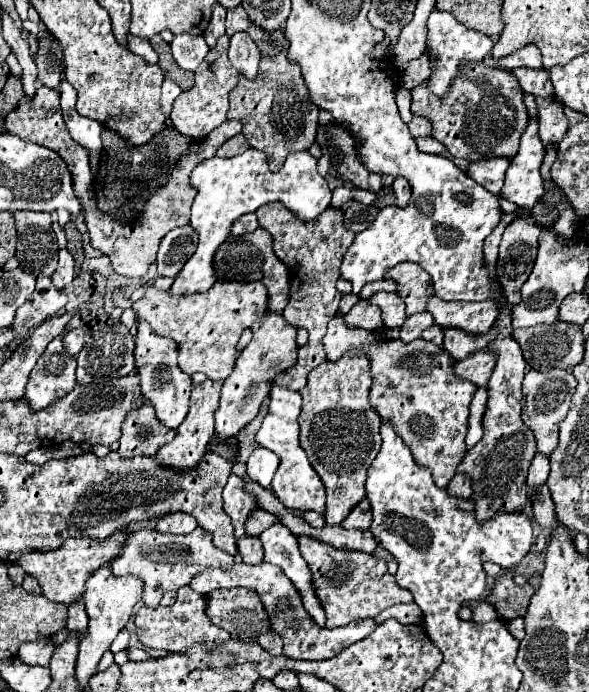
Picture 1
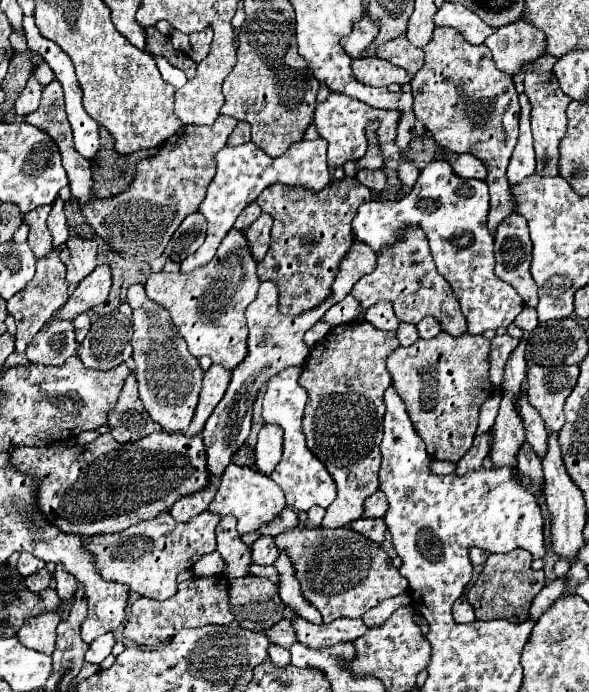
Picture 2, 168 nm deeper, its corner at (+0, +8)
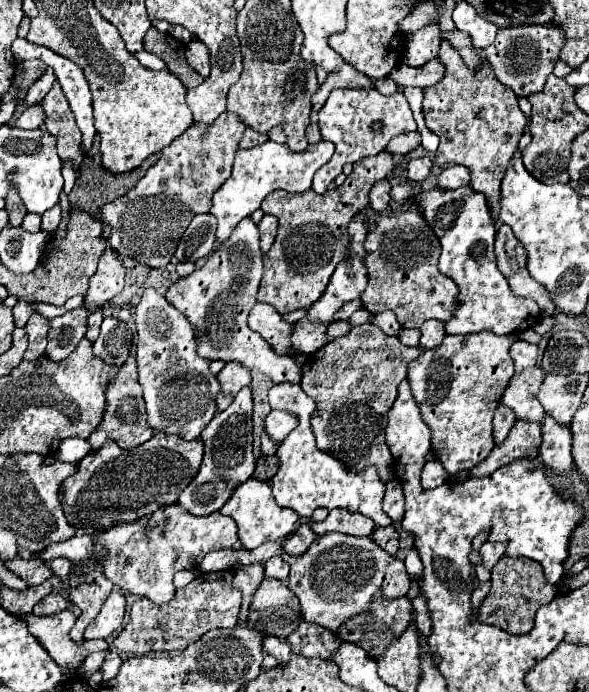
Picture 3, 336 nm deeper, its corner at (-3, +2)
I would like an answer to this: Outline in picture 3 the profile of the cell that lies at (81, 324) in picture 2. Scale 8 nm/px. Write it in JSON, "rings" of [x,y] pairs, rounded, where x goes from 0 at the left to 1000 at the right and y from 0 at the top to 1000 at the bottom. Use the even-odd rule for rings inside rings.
{"rings":[[[166,447],[166,449],[156,449],[156,452],[149,455],[149,478],[146,478],[146,490],[149,490],[149,493],[156,493],[156,496],[160,496],[160,490],[166,487],[173,461],[177,461],[177,455],[173,455],[173,449],[170,449],[170,447]]]}

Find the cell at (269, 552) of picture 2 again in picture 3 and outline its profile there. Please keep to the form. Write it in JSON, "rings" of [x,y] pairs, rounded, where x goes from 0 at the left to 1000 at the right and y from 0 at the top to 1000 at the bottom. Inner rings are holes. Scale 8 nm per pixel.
{"rings":[[[462,805],[448,814],[448,825],[452,825],[452,834],[462,834],[462,837],[472,837],[472,840],[486,840],[489,837],[489,814],[472,808],[472,805]]]}

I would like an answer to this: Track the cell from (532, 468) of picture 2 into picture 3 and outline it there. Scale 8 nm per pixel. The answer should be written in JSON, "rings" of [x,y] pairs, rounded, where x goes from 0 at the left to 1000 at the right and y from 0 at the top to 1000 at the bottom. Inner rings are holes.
{"rings":[[[876,608],[873,617],[866,620],[862,632],[856,634],[852,643],[835,649],[835,658],[822,663],[822,669],[812,669],[805,678],[798,678],[798,689],[822,689],[839,684],[846,675],[856,675],[876,663],[913,660],[917,649],[917,611],[896,611],[896,608]]]}

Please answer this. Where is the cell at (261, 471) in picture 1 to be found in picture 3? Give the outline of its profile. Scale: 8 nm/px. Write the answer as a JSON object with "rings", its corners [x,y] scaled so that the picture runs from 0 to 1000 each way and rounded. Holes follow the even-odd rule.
{"rings":[[[458,594],[452,603],[452,626],[469,640],[479,640],[503,614],[506,605],[486,594]]]}

